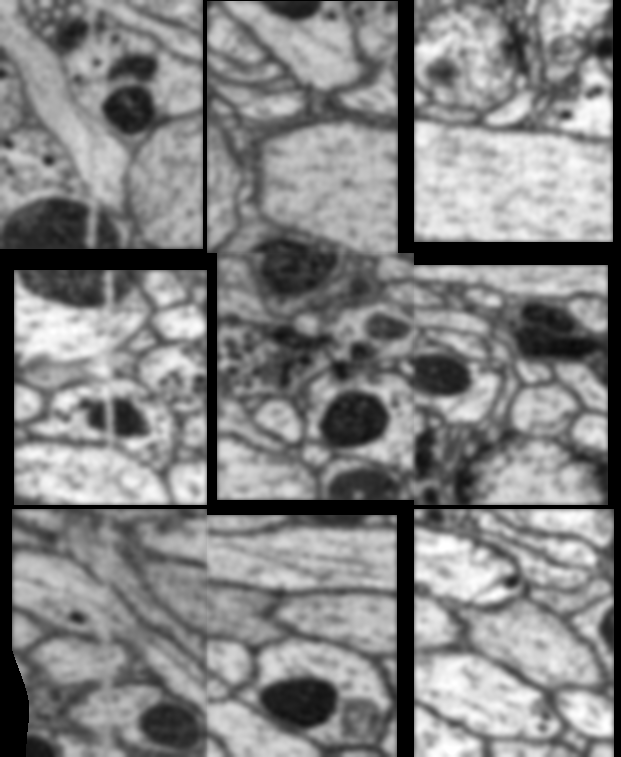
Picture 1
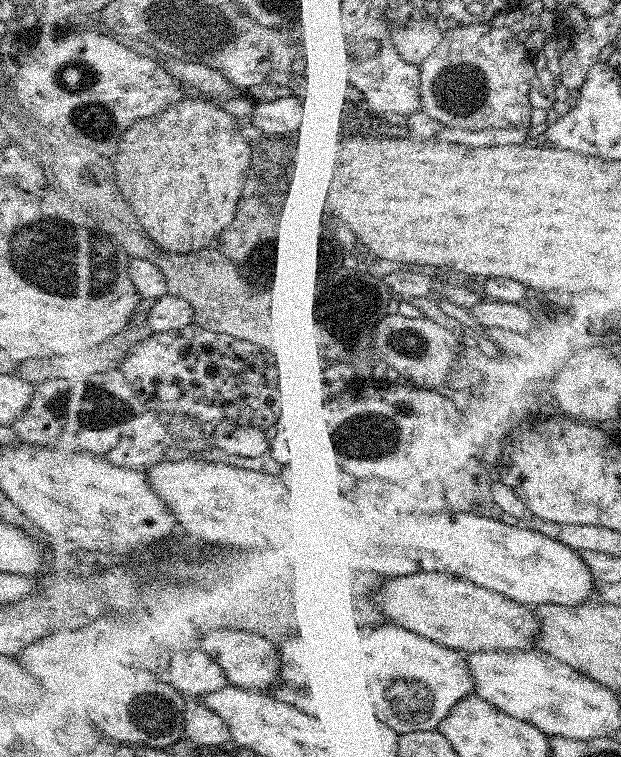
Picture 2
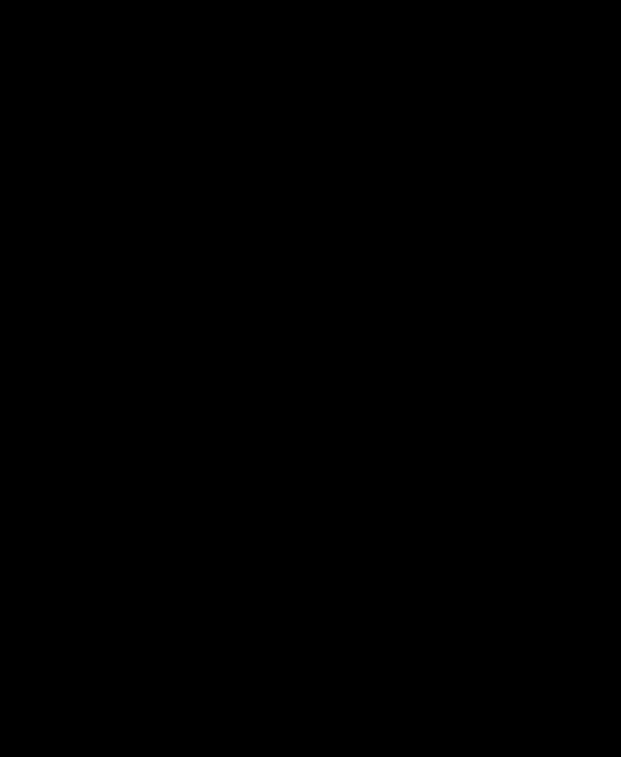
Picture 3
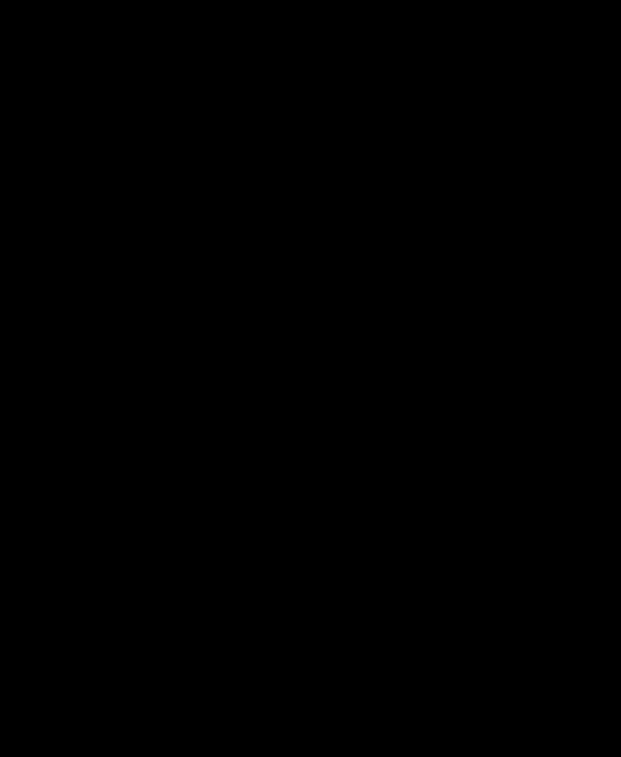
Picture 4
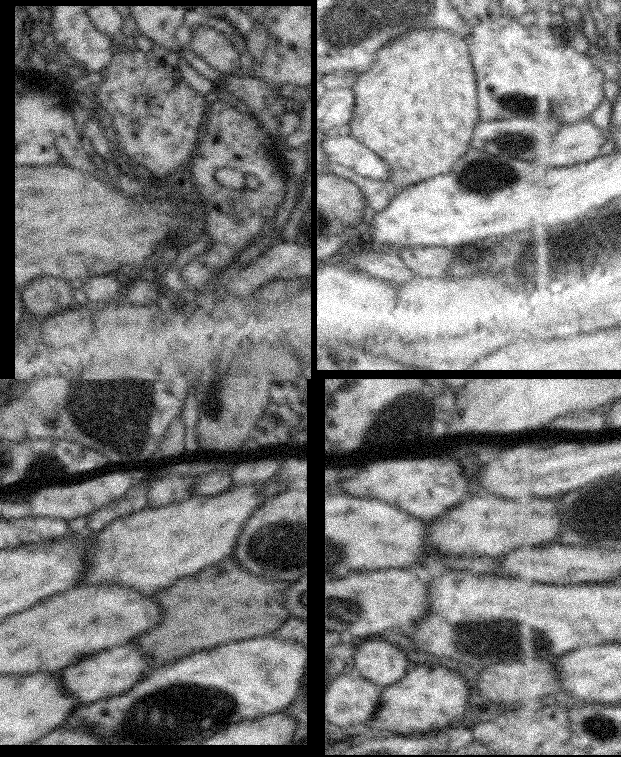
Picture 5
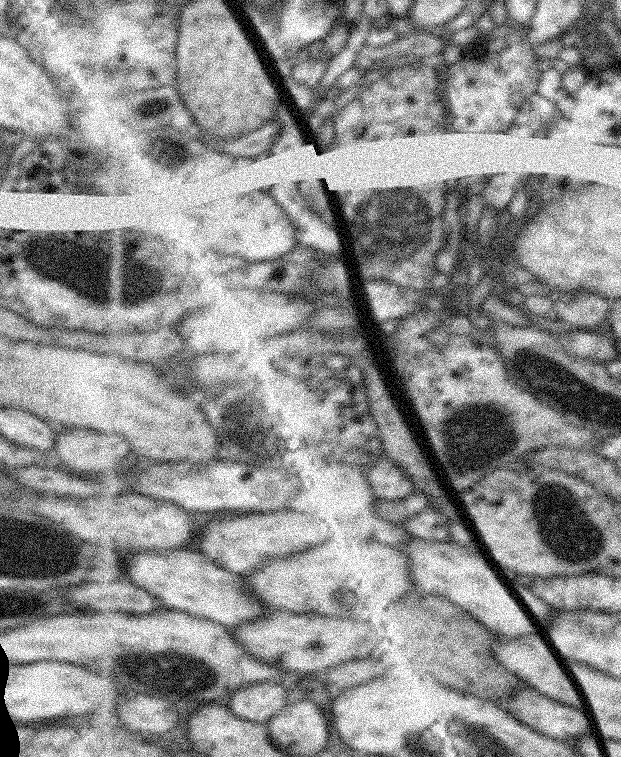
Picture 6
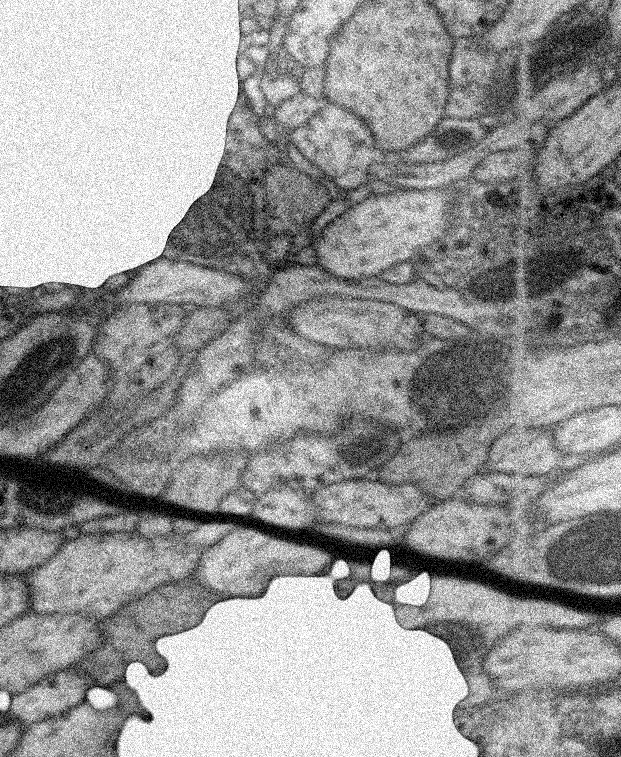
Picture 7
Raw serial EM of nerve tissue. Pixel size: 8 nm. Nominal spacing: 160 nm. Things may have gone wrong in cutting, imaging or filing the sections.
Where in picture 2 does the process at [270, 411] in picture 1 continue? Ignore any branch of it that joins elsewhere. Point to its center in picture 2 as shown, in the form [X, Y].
[246, 442]

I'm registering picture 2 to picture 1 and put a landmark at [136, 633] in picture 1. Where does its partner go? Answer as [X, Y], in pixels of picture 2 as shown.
[96, 641]

